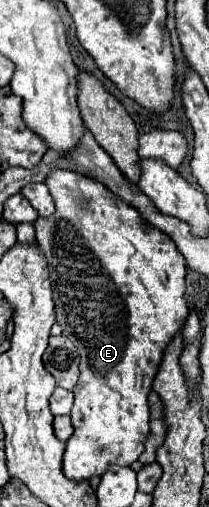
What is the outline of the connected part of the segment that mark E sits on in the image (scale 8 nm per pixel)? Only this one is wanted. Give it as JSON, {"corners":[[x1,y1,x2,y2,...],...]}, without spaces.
{"corners":[[54,168,44,184,50,188,56,212,36,220,36,242,48,260,56,322,80,352,80,380,74,386,76,400,70,414,74,434,66,442,64,474,72,480,88,480,90,476,102,476,110,464,130,466,144,452,144,440,150,434,148,394,168,344,188,316,184,300,186,258,168,234,146,224,134,206,120,200,98,180]]}

